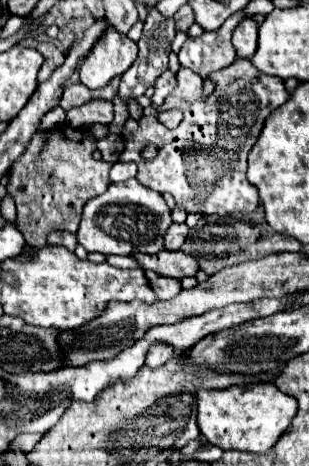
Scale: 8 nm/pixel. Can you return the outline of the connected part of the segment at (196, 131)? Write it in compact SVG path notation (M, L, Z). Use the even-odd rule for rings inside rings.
M237 59L231 67L225 67L221 71L213 71L213 75L207 78L215 81L215 91L209 99L201 97L204 79L201 75L193 73L191 69L181 67L177 73L177 87L173 93L165 99L165 103L159 107L159 111L167 109L181 109L183 111L183 121L177 129L167 129L155 115L151 117L141 117L141 121L129 119L123 129L123 139L125 139L125 151L121 153L119 161L133 161L139 167L137 179L139 183L145 183L145 187L151 187L159 193L171 193L177 201L179 207L183 207L189 213L203 213L203 215L219 215L219 217L243 217L251 213L259 205L259 195L257 189L247 181L245 171L247 171L247 155L253 149L265 119L269 117L271 111L281 107L287 99L289 93L285 91L283 79L277 79L273 75L261 75L253 63L247 59ZM147 145L157 147L157 155L153 159L143 159L141 151Z

